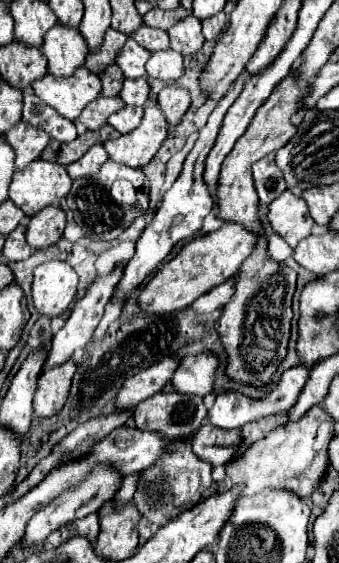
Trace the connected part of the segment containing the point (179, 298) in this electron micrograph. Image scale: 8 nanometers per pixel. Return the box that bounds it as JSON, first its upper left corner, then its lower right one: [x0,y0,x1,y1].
[136,224,256,316]

